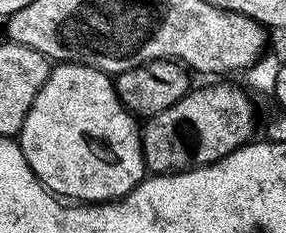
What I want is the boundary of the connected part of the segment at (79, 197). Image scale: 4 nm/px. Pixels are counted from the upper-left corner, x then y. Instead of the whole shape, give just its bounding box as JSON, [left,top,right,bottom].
[17,62,148,204]

